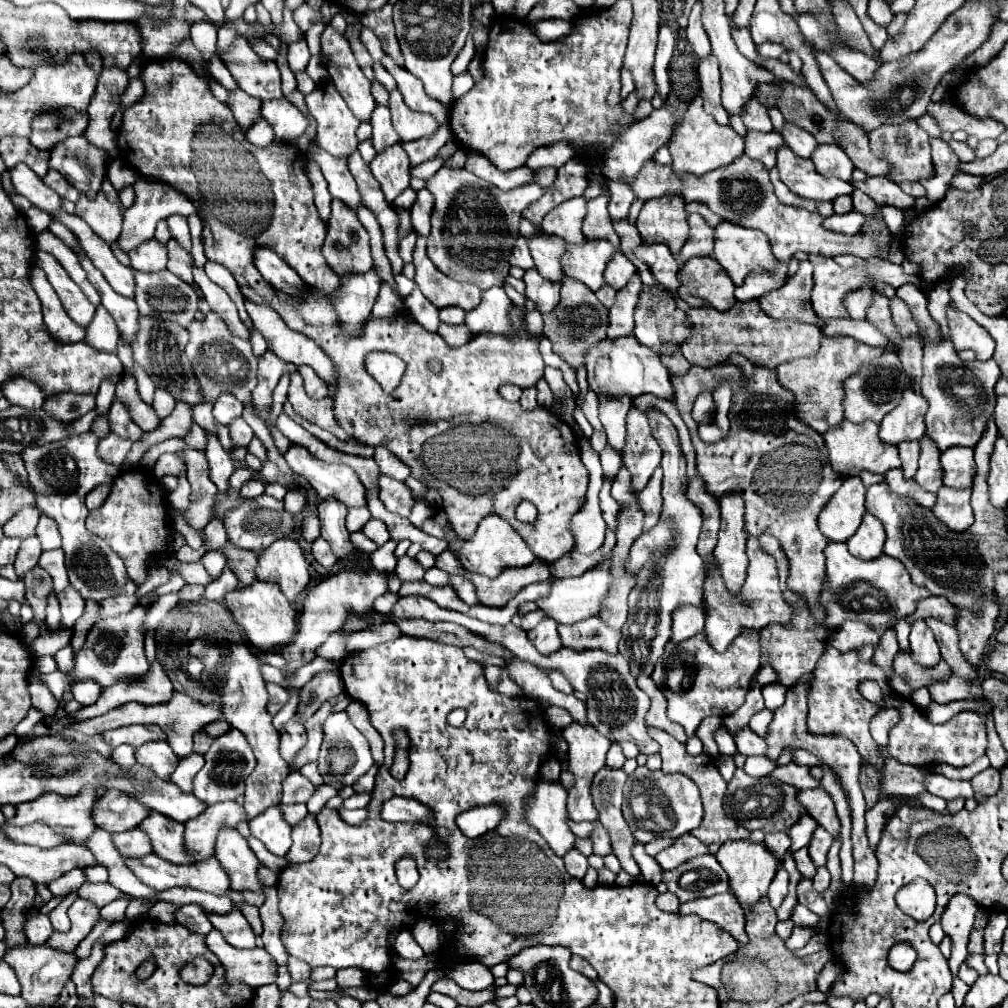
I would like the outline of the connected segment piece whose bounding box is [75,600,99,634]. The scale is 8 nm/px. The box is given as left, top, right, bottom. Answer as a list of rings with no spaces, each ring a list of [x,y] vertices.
[[[87,600],[85,602],[87,606],[85,606],[85,614],[75,622],[75,634],[87,634],[87,630],[89,628],[93,628],[93,624],[97,622],[97,602],[93,602],[93,600]]]

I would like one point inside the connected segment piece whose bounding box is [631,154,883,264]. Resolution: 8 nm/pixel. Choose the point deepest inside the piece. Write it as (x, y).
(741, 193)

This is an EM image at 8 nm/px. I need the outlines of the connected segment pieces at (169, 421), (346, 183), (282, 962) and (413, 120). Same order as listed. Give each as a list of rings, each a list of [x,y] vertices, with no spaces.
[[[177,402],[175,404],[175,410],[161,420],[159,428],[149,432],[149,434],[143,434],[143,438],[139,438],[131,452],[127,454],[127,460],[125,460],[125,468],[129,466],[135,466],[139,464],[139,458],[141,458],[141,452],[145,452],[145,448],[153,446],[153,444],[159,444],[167,438],[185,438],[189,434],[193,426],[193,416],[191,416],[191,406],[185,404],[185,402]]]
[[[319,146],[309,150],[307,154],[321,168],[321,172],[323,172],[327,184],[329,184],[331,196],[341,200],[341,202],[345,202],[345,206],[349,206],[349,210],[357,212],[359,206],[361,206],[361,194],[359,194],[357,182],[353,180],[351,172],[347,168],[347,160],[331,156],[323,148],[319,148]]]
[[[277,886],[265,887],[264,890],[265,901],[259,912],[261,912],[261,922],[263,922],[263,944],[265,944],[265,950],[275,958],[277,962],[277,986],[281,992],[289,990],[291,986],[291,976],[289,976],[289,970],[287,970],[287,950],[281,942],[281,926],[283,926],[283,918],[279,914],[279,897]]]
[[[399,90],[391,92],[389,110],[393,116],[393,126],[401,140],[417,140],[423,136],[431,136],[439,126],[439,122],[431,114],[409,110],[409,106],[403,102]]]

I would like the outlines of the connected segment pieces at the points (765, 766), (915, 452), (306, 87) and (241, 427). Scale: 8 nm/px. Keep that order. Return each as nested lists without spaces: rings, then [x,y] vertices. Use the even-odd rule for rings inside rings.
[[[749,756],[743,769],[752,777],[762,778],[766,777],[776,767],[776,763],[765,756]]]
[[[901,442],[899,446],[899,456],[901,456],[901,470],[905,474],[905,478],[913,478],[913,474],[917,472],[917,460],[921,454],[921,444],[919,442]]]
[[[297,72],[295,78],[297,78],[297,90],[299,90],[303,96],[307,96],[307,94],[317,86],[317,84],[307,76],[307,72]]]
[[[243,418],[233,420],[233,422],[229,424],[229,432],[231,432],[231,438],[233,438],[235,446],[243,446],[243,448],[247,448],[249,442],[253,440],[253,436],[255,436],[253,430],[249,428],[249,424],[247,424]]]

